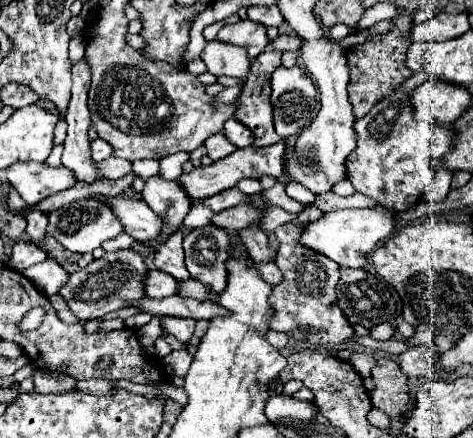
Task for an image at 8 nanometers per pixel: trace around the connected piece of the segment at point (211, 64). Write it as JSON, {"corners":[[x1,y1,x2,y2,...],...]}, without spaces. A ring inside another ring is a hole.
{"corners":[[216,40,206,44,200,58,204,60,208,72,214,76,244,78,250,70,250,58,244,48,216,42]]}

